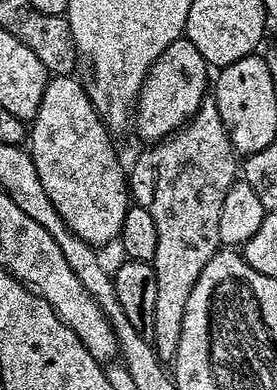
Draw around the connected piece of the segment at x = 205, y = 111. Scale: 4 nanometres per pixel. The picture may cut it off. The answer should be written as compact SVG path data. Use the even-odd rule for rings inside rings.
M204 100L199 111L188 118L179 129L158 142L148 145L139 154L139 159L129 166L129 194L134 205L145 208L157 224L157 252L155 253L155 275L157 276L157 297L153 315L153 336L150 341L164 360L174 359L177 344L181 344L181 320L185 320L185 304L189 304L189 292L201 276L205 264L221 249L219 225L221 204L225 204L225 192L237 181L241 162L227 135L214 100Z

